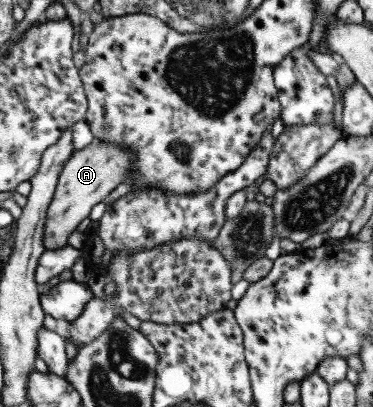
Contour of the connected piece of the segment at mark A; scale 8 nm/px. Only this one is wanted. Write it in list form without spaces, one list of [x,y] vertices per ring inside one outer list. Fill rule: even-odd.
[[[94,139],[91,144],[81,150],[74,150],[70,160],[66,161],[58,178],[57,187],[48,205],[48,216],[44,223],[44,237],[42,246],[45,250],[64,249],[68,246],[68,236],[84,218],[88,218],[90,210],[106,202],[108,195],[118,184],[124,182],[130,175],[130,165],[134,163],[134,156],[130,148],[120,144]]]

